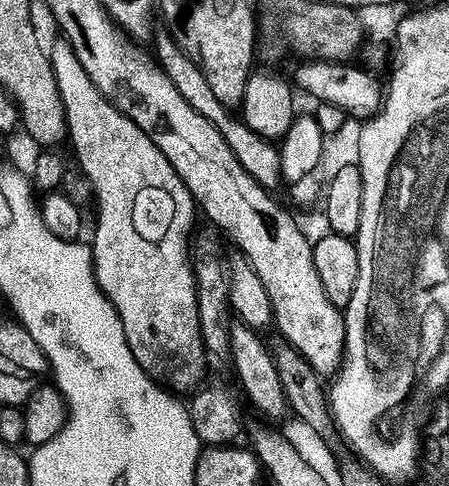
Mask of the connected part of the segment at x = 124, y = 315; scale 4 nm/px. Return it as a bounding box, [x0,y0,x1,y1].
[50,40,210,391]

